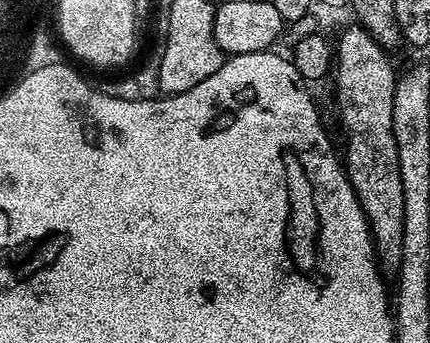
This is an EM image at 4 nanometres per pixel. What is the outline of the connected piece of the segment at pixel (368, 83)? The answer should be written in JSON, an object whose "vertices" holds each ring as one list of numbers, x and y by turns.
{"vertices":[[353,27,343,30,338,44,336,40,336,71,332,76,338,83,338,112,346,127,344,167,366,215,368,236,379,265,397,270,402,261,404,238,404,182,400,182,392,118,396,71,386,57,389,56,387,49,372,38,370,31]]}

